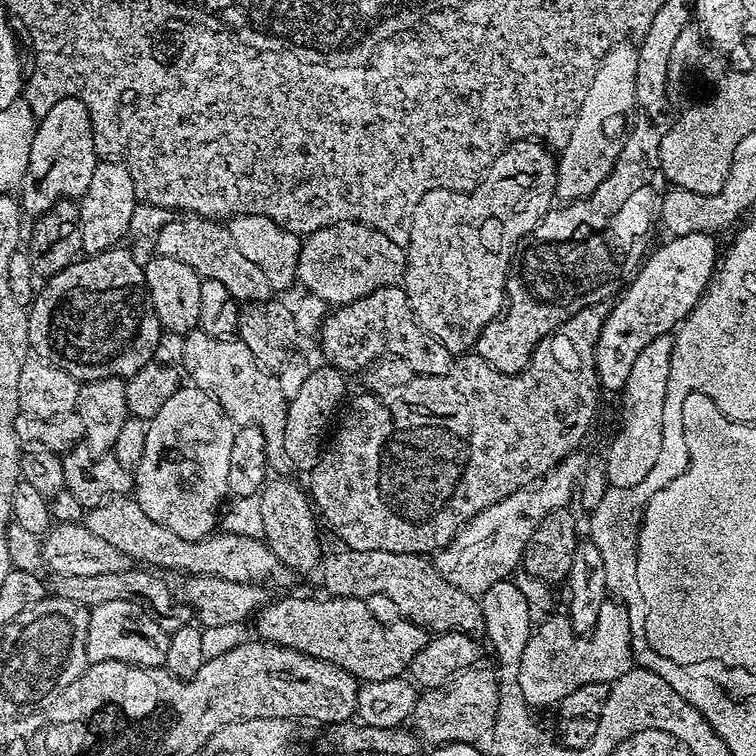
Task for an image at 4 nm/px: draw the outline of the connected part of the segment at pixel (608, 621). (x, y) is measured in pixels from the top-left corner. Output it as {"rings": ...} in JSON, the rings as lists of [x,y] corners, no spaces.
{"rings":[[[605,602],[598,611],[596,625],[587,634],[575,631],[567,615],[549,615],[533,627],[529,641],[522,653],[518,670],[519,685],[522,686],[522,701],[542,708],[546,704],[559,705],[566,694],[587,684],[611,685],[634,667],[632,635],[627,607],[620,602]]]}

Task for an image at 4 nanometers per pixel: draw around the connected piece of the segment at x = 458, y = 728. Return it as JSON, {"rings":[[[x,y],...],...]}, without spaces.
{"rings":[[[484,667],[464,668],[455,676],[448,677],[444,684],[423,689],[417,695],[410,717],[410,728],[425,745],[476,744],[491,733],[499,708],[498,682],[495,667]]]}

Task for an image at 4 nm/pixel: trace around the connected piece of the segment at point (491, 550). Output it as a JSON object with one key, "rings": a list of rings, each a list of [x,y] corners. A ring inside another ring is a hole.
{"rings":[[[569,454],[553,466],[535,486],[520,488],[494,502],[492,506],[483,508],[477,516],[470,518],[458,529],[455,538],[447,546],[435,553],[434,563],[442,578],[458,586],[458,590],[477,598],[499,580],[509,579],[521,567],[524,547],[530,534],[534,534],[538,522],[542,522],[542,518],[550,514],[550,510],[568,508],[571,505],[578,481],[585,471],[586,463],[584,464],[580,454]]]}

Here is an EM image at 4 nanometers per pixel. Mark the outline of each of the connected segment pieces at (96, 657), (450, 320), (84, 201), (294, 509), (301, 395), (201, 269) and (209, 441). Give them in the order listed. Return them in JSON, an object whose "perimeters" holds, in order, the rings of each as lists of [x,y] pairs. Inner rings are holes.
{"perimeters":[[[[102,602],[88,614],[88,633],[84,655],[97,666],[109,662],[137,664],[143,668],[158,668],[167,656],[169,633],[149,612],[143,612],[134,602]]],[[[529,138],[509,143],[504,153],[492,163],[471,192],[451,192],[432,188],[418,202],[412,215],[410,238],[406,245],[407,268],[402,287],[410,298],[416,321],[454,354],[464,354],[476,347],[476,336],[490,321],[504,311],[508,267],[516,253],[516,244],[553,207],[556,194],[557,157],[539,139]]],[[[104,158],[97,163],[94,170],[94,178],[90,178],[90,186],[84,191],[83,196],[78,200],[80,206],[80,247],[85,253],[95,254],[105,252],[108,248],[117,247],[121,243],[120,239],[128,236],[131,214],[138,203],[136,199],[136,187],[134,178],[130,178],[130,169],[125,164],[121,164],[115,158]]],[[[269,479],[258,493],[256,506],[264,531],[262,539],[289,573],[315,573],[322,560],[322,551],[320,540],[316,537],[316,522],[312,518],[314,512],[305,491],[288,480]]],[[[331,366],[319,367],[313,367],[309,371],[306,382],[302,382],[302,386],[298,389],[298,394],[294,394],[294,398],[287,401],[286,404],[288,413],[286,414],[282,452],[283,455],[288,455],[288,460],[294,467],[304,468],[303,470],[310,470],[316,464],[316,457],[322,451],[322,441],[325,439],[338,409],[346,400],[346,395],[344,396],[345,373],[339,372],[337,368]],[[328,423],[330,423],[329,428]],[[324,431],[326,431],[325,436]]],[[[184,214],[166,223],[154,236],[156,242],[155,255],[178,258],[186,262],[201,278],[222,282],[226,290],[237,302],[259,301],[273,299],[274,291],[262,270],[250,262],[231,237],[227,223],[216,218]]],[[[181,386],[162,405],[162,410],[158,410],[158,414],[147,421],[146,427],[148,433],[144,439],[142,458],[134,469],[134,499],[142,506],[142,510],[146,510],[146,514],[150,514],[150,518],[154,518],[154,522],[166,526],[166,530],[174,530],[178,538],[200,540],[217,527],[220,503],[228,496],[226,477],[230,470],[234,425],[222,406],[218,406],[218,402],[202,389]]]]}

